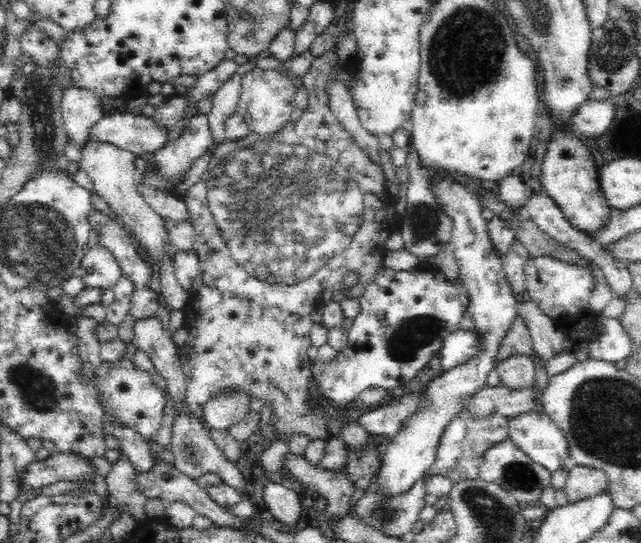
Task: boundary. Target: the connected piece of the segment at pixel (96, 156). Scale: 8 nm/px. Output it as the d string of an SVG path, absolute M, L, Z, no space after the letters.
M88 141L81 146L80 169L85 170L94 183L96 194L102 197L112 210L124 222L126 230L138 240L140 248L148 252L151 258L150 266L161 268L166 259L172 259L176 254L170 240L169 230L164 227L164 219L145 201L138 191L138 180L134 177L134 160L137 155L113 144L98 141Z

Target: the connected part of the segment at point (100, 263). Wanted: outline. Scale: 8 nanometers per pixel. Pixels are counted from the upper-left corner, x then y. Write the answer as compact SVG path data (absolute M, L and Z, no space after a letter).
M96 245L86 249L76 274L82 279L85 288L113 288L122 276L120 265L110 251Z

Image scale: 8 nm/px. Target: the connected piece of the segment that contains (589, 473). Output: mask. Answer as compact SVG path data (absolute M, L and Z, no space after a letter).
M571 464L567 468L568 480L565 493L569 502L584 500L592 494L598 494L610 485L607 474L600 469Z

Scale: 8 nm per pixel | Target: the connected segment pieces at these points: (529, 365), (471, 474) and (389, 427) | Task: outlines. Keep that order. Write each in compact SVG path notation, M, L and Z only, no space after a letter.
M512 354L497 364L495 367L502 385L513 390L531 388L536 382L536 364L532 357L533 355Z
M460 414L453 417L444 429L435 462L425 472L425 479L436 474L448 477L453 483L479 478L479 466L484 462L485 453L509 438L508 422L510 418L502 415L474 417L470 414Z
M410 394L390 401L387 406L370 408L364 412L356 422L369 433L369 435L386 435L394 437L402 427L405 419L417 412L423 404L423 396Z

